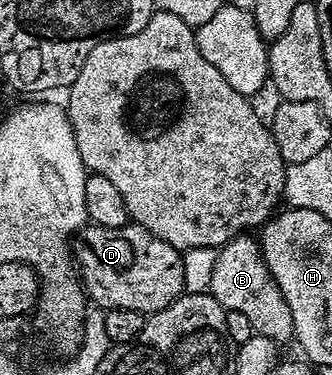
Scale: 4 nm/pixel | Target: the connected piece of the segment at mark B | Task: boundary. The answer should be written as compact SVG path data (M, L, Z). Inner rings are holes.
M254 235L234 236L218 249L209 294L223 308L245 314L256 334L276 342L290 341L295 335L295 327L293 314L289 314L289 302L285 302L277 282L271 277L260 241L251 236Z

